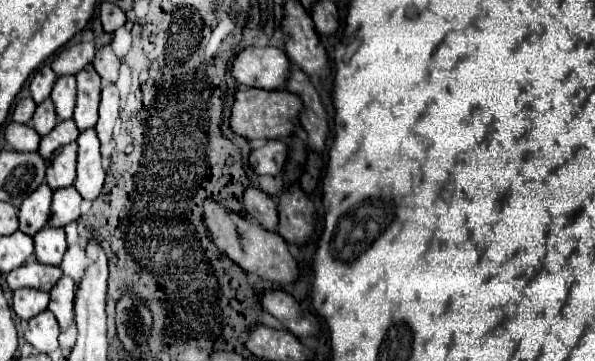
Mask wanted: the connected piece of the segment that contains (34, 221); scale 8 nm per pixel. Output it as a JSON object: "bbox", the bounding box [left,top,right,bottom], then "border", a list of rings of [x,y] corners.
{"bbox":[18,184,52,236],"border":[[[40,184],[32,194],[28,194],[18,210],[20,232],[34,236],[38,230],[42,230],[50,218],[50,202],[52,190],[46,184]]]}

